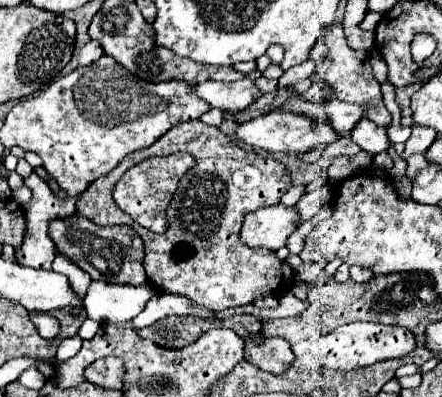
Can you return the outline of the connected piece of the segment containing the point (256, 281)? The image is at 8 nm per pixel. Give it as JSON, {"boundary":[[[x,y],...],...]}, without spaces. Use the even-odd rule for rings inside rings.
{"boundary":[[[193,120],[193,122],[173,126],[153,146],[125,156],[125,160],[115,170],[97,178],[81,194],[81,200],[77,202],[77,216],[85,216],[85,218],[89,218],[89,220],[93,220],[101,226],[129,224],[131,228],[135,228],[135,232],[145,242],[145,270],[147,270],[149,284],[159,294],[179,294],[179,296],[189,298],[195,306],[209,308],[209,310],[225,310],[225,308],[231,308],[231,306],[251,304],[251,302],[255,302],[257,298],[263,298],[263,296],[281,298],[293,286],[293,282],[295,282],[293,270],[289,268],[289,264],[285,260],[279,260],[275,256],[275,252],[271,252],[271,250],[253,250],[239,240],[239,230],[241,230],[241,222],[243,222],[245,214],[249,214],[251,210],[257,210],[261,206],[277,204],[281,200],[281,196],[287,192],[289,186],[291,186],[291,178],[287,176],[285,166],[281,162],[277,162],[269,152],[245,150],[245,148],[237,146],[229,136],[225,136],[219,128],[207,126],[201,120]],[[175,152],[191,154],[195,158],[195,166],[189,168],[187,174],[179,180],[179,188],[169,202],[169,208],[167,208],[169,228],[163,234],[155,234],[155,232],[139,226],[127,212],[123,212],[115,204],[113,190],[115,190],[117,180],[131,166],[151,157],[167,156],[167,154],[175,154]]]}

